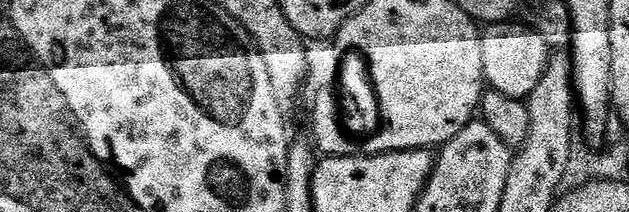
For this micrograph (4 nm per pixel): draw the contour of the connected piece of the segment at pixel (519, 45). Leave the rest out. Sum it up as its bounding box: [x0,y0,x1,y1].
[482,24,550,100]

